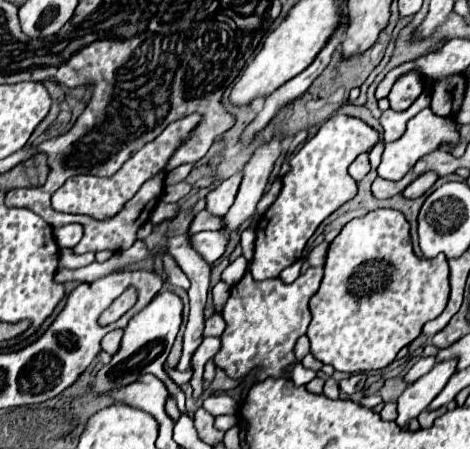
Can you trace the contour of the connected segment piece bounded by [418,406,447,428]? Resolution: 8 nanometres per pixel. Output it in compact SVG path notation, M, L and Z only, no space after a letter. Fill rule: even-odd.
M445 406L432 411L424 410L424 412L418 416L418 422L422 428L430 428L430 426L432 426L432 422L446 412L447 408Z

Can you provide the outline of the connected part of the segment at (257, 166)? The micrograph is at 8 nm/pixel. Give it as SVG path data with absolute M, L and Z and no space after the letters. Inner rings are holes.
M282 132L274 134L274 138L266 144L262 144L260 148L256 148L254 154L250 156L250 160L246 162L246 166L242 170L244 180L240 184L236 202L224 216L224 222L226 222L224 232L230 234L232 230L236 230L244 220L248 220L256 212L256 204L260 202L264 188L270 180L274 162L282 154L282 140L284 140Z

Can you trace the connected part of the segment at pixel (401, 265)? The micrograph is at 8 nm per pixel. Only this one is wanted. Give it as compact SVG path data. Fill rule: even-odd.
M382 208L354 218L330 244L320 290L310 298L312 320L306 330L310 354L322 364L330 364L334 370L348 374L386 368L404 346L420 336L422 326L446 308L448 294L448 260L442 256L426 260L414 254L410 226L404 214Z

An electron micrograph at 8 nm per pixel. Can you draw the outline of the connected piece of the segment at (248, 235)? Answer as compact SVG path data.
M246 228L244 232L242 232L242 242L240 242L240 246L242 246L242 250L244 250L244 258L246 260L252 260L252 254L254 254L254 230L250 230L250 228Z

